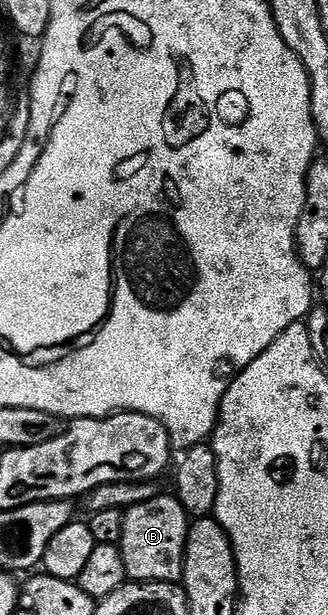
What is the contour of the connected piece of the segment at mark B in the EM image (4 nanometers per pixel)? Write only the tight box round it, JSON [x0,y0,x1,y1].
[120,494,190,582]

